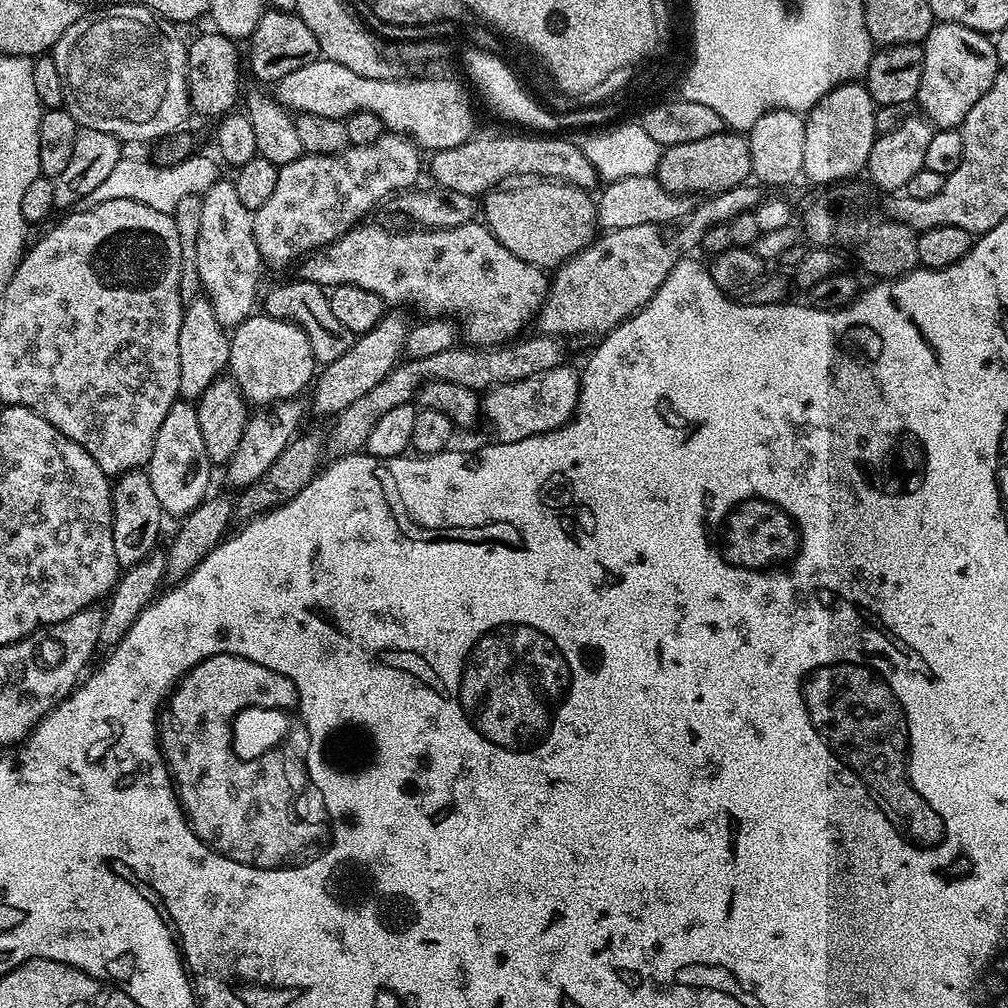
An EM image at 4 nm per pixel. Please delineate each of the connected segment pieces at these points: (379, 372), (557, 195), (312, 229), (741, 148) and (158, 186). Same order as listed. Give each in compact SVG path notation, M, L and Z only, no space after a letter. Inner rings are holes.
M389 311L369 332L359 333L353 339L350 350L346 350L346 354L342 354L342 358L334 358L334 362L325 364L319 369L318 375L315 377L314 383L310 388L310 393L312 392L312 404L310 400L311 411L313 408L318 415L329 415L328 417L340 413L346 410L348 406L353 405L362 394L367 394L370 390L373 390L374 386L378 385L378 383L382 382L390 374L401 359L404 350L404 340L407 338L410 329L409 322L404 321L396 312L399 311Z
M536 178L521 184L521 188L504 186L490 191L482 200L483 223L510 254L537 268L552 270L596 240L596 200L588 197L585 189L556 179Z
M385 134L374 142L370 142L366 146L349 146L342 152L336 152L332 156L309 156L307 154L299 156L294 162L289 164L279 165L279 172L277 174L277 182L275 183L274 192L270 198L263 203L262 207L252 213L252 221L254 222L254 238L256 245L260 251L260 259L265 265L268 264L288 264L299 261L305 254L311 254L318 248L325 248L327 244L333 244L339 236L345 236L352 228L357 227L365 219L363 218L367 212L372 212L380 203L383 202L387 196L395 197L397 194L411 189L412 184L420 176L420 155L421 149L418 147L416 141L408 139L406 136L399 134Z
M723 130L701 141L686 142L674 145L660 157L658 179L666 186L666 190L681 194L711 194L725 192L745 183L752 176L750 166L750 146L743 135ZM732 135L732 136L731 136Z
M124 154L121 155L118 166L114 166L114 171L98 187L102 192L114 194L114 200L142 202L154 210L172 214L175 213L178 202L182 202L182 198L201 197L206 190L210 190L210 186L214 186L217 180L221 179L221 165L213 160L208 156L193 154L177 164L147 164L144 160L135 160L134 157Z

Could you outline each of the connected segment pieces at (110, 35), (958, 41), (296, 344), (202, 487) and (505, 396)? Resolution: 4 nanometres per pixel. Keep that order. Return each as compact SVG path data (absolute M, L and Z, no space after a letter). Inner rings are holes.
M128 2L128 4L116 4L113 8L104 8L101 12L89 11L69 32L62 34L62 38L58 38L50 55L58 66L58 74L62 74L64 102L68 113L75 118L80 128L102 130L102 134L114 134L121 142L127 142L127 140L156 140L155 142L160 142L183 129L180 127L187 122L188 116L190 117L192 112L192 103L188 101L188 49L185 41L182 42L178 37L171 36L163 26L165 27L161 17L157 16L155 12L151 12L146 6L138 6L134 2Z
M936 22L930 34L926 34L922 47L922 82L918 82L915 103L920 104L919 111L937 129L959 129L966 114L970 114L974 107L974 102L978 102L978 98L990 90L996 73L1002 67L994 50L994 39L989 33L970 30L970 26Z
M253 314L247 320L236 325L230 336L230 354L228 368L231 379L235 380L240 393L252 406L271 406L279 400L291 400L301 395L300 391L307 389L313 383L318 372L318 361L310 350L310 338L297 324L290 320L279 320L273 316Z
M178 398L170 406L162 426L158 426L158 438L154 438L154 450L148 459L146 471L150 478L150 487L154 489L154 495L158 497L165 517L186 517L209 495L208 483L212 480L214 465L206 454L206 442L202 442L202 430L198 426L195 403Z
M559 366L522 381L493 384L482 396L482 416L492 427L492 432L501 444L518 442L527 436L537 436L560 428L576 414L580 397L580 376L572 368Z

